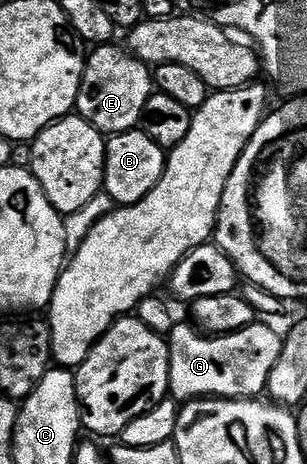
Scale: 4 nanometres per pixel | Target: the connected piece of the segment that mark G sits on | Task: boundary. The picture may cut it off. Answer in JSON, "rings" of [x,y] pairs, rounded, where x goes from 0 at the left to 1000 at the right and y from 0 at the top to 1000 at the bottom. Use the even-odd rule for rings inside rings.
{"rings":[[[827,698],[772,711],[762,720],[658,724],[625,700],[567,700],[544,722],[550,739],[550,838],[580,869],[625,866],[645,858],[837,858],[866,847],[883,793],[915,765],[919,722],[876,703]]]}

